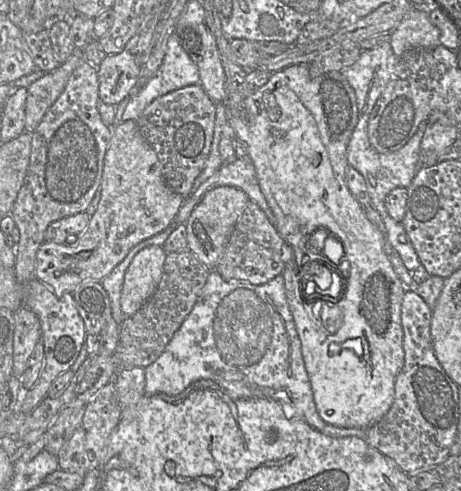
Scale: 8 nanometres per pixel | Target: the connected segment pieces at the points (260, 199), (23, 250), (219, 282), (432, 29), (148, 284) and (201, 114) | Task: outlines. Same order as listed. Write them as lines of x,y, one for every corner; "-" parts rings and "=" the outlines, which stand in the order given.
249,156
237,158
234,162
222,165
221,168
193,192
193,198
201,200
204,193
218,186
238,188
257,204
275,226
275,217
269,207
258,183
255,167
=
83,56
64,91
30,133
29,164
11,210
20,232
13,270
21,284
36,278
36,253
45,241
47,227
64,217
86,212
100,188
104,157
112,131
100,116
99,101
96,68
=
216,269
209,270
207,281
201,290
201,293
189,313
186,319
181,324
180,328
176,331
173,338
170,340
163,353
155,360
151,365
144,368
146,386
145,392
147,396
153,396
156,394
167,394
167,395
179,395
186,391
192,384
200,380
207,380
215,383
219,387
225,387
229,390
230,394
237,397
269,397
282,402
290,410
293,410
297,417
302,418
311,428
314,430
331,437
362,437
366,441
365,428
341,428
330,425
322,420
315,406
313,399
311,384
308,376
308,372
305,366
301,342
296,331
295,323
285,294
284,279
282,275
278,275
271,279
269,282
261,285
253,285
246,281
237,279
225,280
217,272
=
415,9
390,33
389,42
399,56
413,48
441,45
440,30
432,23
426,10
=
158,245
147,246
133,257
124,275
120,298
122,312
127,317
134,315
157,289
162,277
165,258
163,246
=
194,84
156,98
135,121
156,152
167,185
183,198
191,194
193,184
210,154
215,120
216,103
200,84

